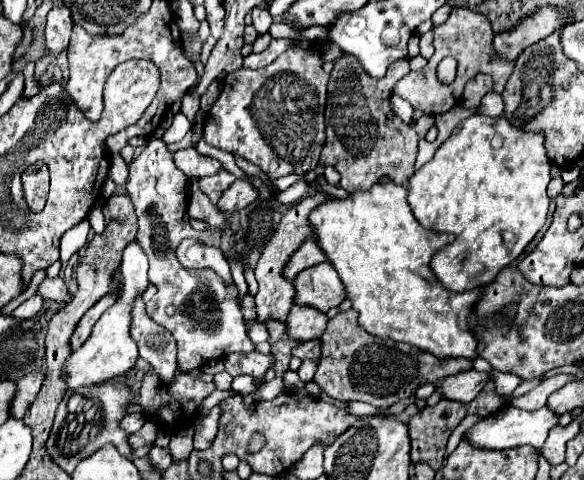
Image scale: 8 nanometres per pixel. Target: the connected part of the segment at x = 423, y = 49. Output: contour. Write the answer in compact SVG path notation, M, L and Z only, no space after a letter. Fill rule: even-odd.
M428 31L428 33L420 35L420 55L422 55L422 57L426 57L426 59L430 59L430 57L432 57L432 53L434 53L434 45L432 45L432 33Z

